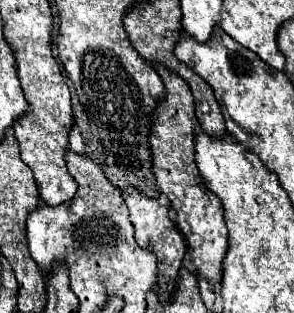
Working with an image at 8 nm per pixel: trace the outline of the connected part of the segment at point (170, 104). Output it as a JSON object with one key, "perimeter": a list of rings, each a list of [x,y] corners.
{"perimeter":[[[156,68],[158,74],[164,80],[166,86],[166,98],[158,104],[154,114],[154,126],[150,134],[150,148],[152,148],[152,166],[158,180],[160,190],[168,196],[174,212],[176,212],[176,224],[180,232],[184,234],[192,264],[198,270],[206,282],[216,288],[222,280],[222,258],[228,252],[228,232],[222,216],[222,204],[216,194],[212,194],[206,184],[202,182],[202,176],[198,172],[198,166],[194,162],[194,134],[196,134],[196,104],[194,96],[188,88],[188,84],[172,74],[166,68]]]}

